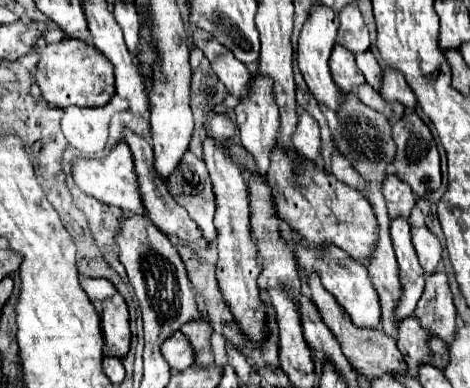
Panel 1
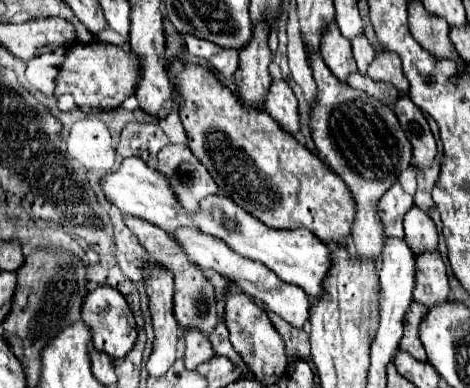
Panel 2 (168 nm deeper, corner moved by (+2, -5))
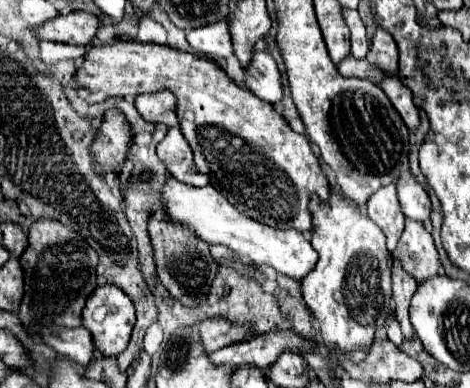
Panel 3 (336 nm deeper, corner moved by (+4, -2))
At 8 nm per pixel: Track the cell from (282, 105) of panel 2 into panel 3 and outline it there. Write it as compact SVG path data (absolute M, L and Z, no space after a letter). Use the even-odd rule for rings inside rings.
M254 47L250 65L244 69L246 87L260 99L278 105L282 99L282 83L276 61L268 53L268 49Z

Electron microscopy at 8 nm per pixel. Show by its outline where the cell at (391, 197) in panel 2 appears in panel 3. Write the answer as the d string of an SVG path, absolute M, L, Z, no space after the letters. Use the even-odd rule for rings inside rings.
M390 183L382 189L378 189L366 203L368 217L384 231L388 239L388 249L394 251L398 245L398 239L404 229L404 213L400 209L398 197L396 197L396 185Z

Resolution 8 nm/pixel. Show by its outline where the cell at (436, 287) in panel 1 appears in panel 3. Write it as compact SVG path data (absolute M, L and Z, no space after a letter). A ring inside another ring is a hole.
M406 219L404 233L392 255L398 257L404 269L410 275L414 275L418 281L438 275L438 269L440 269L438 253L436 253L432 235L426 231L426 227L420 221Z

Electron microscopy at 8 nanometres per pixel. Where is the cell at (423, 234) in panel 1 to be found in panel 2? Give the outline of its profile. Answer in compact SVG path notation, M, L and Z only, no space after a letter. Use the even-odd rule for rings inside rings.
M412 206L404 216L404 232L404 240L410 250L414 250L414 254L434 252L438 248L438 232L434 222L426 212L416 206Z

